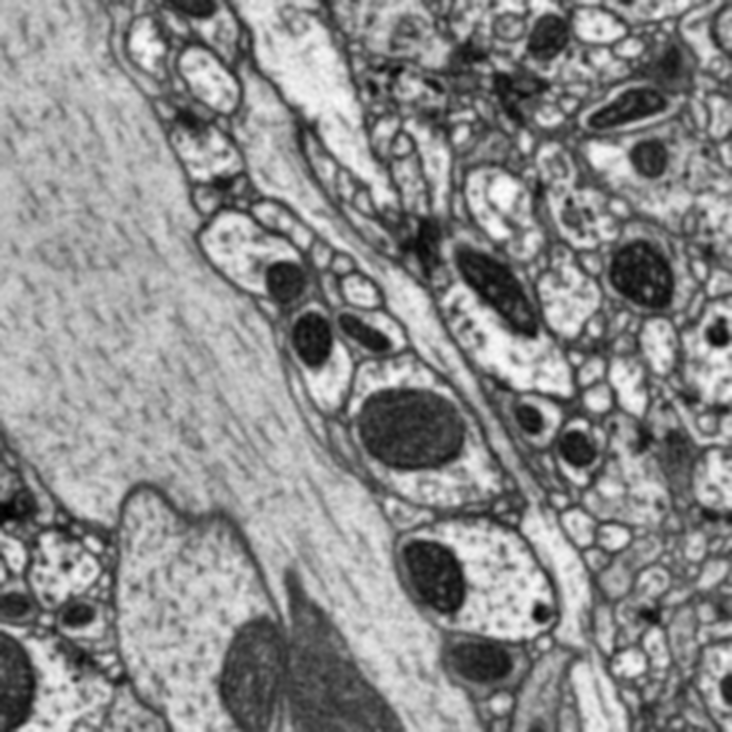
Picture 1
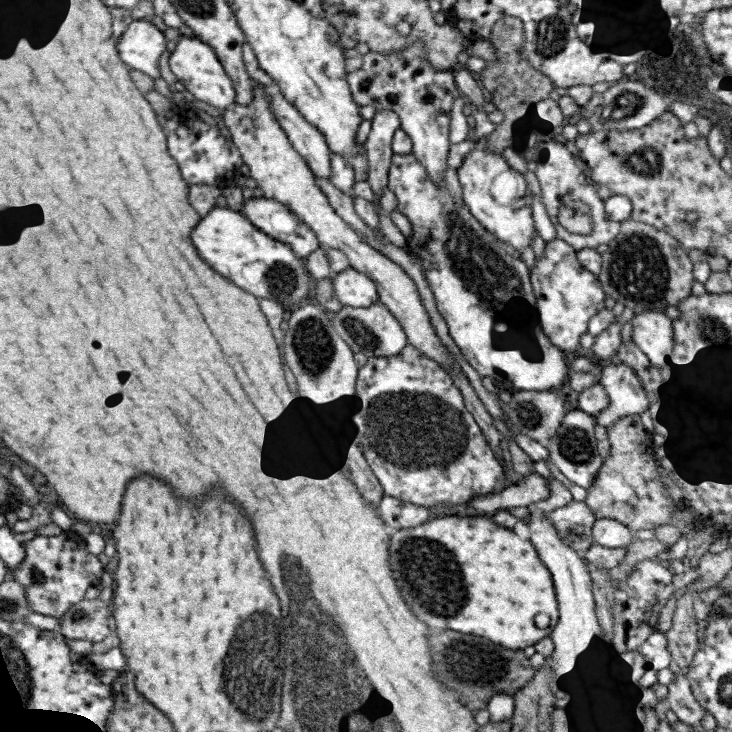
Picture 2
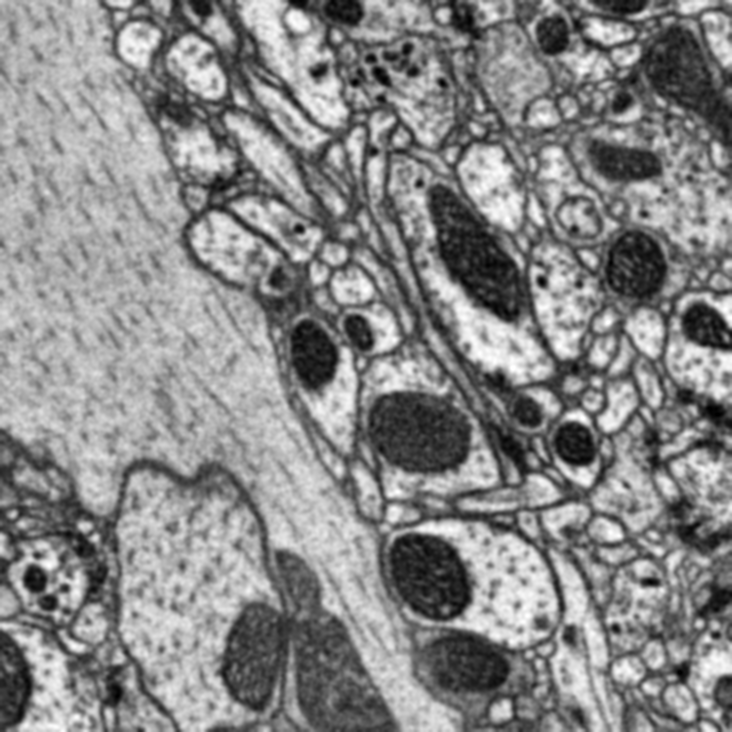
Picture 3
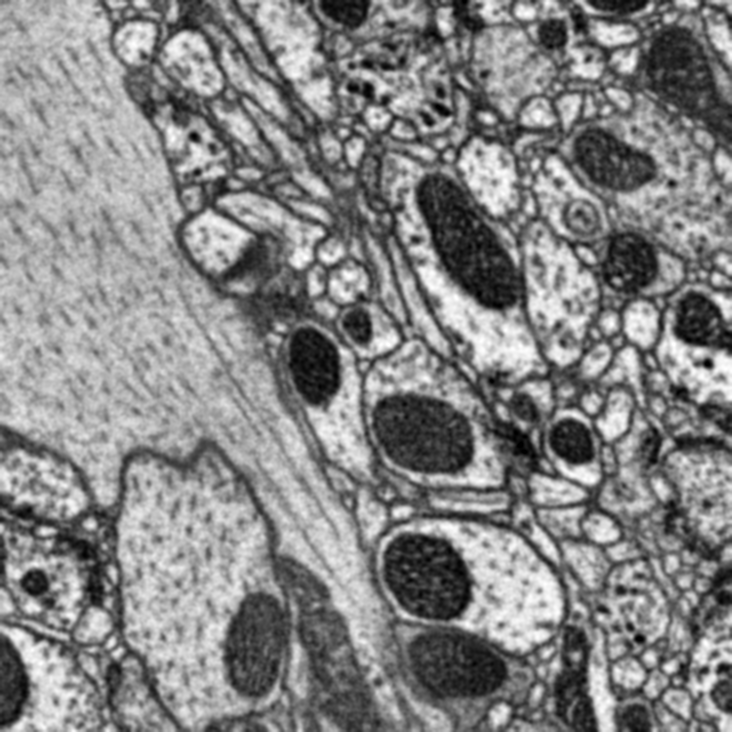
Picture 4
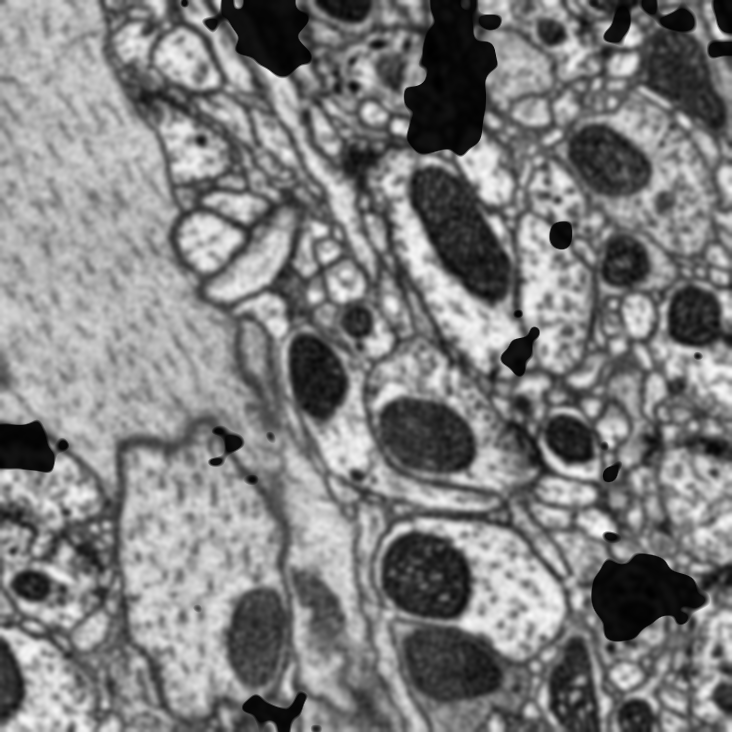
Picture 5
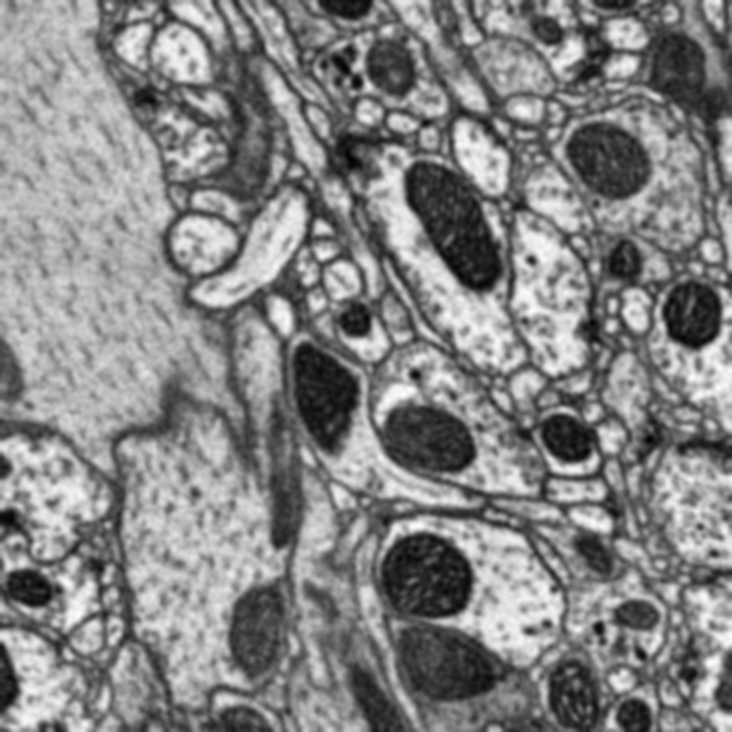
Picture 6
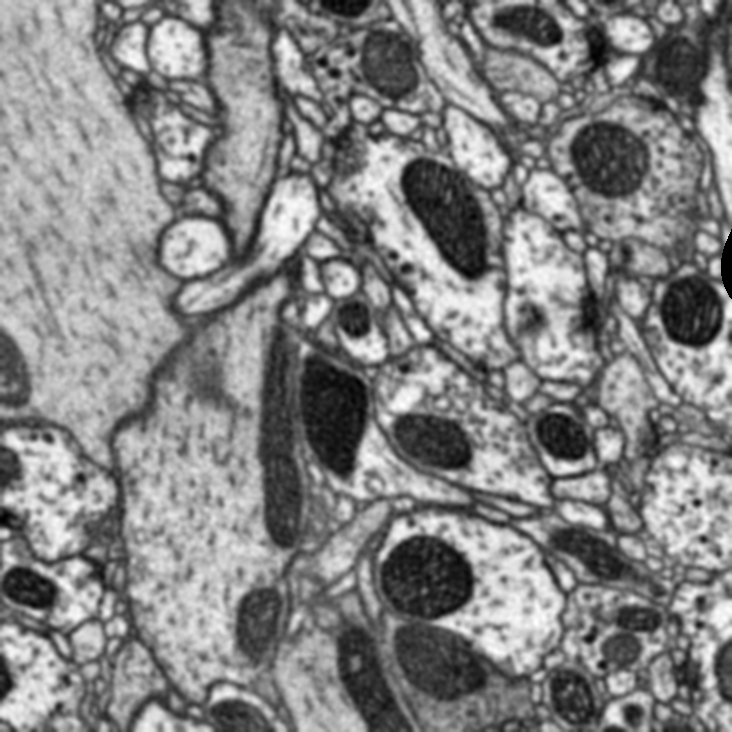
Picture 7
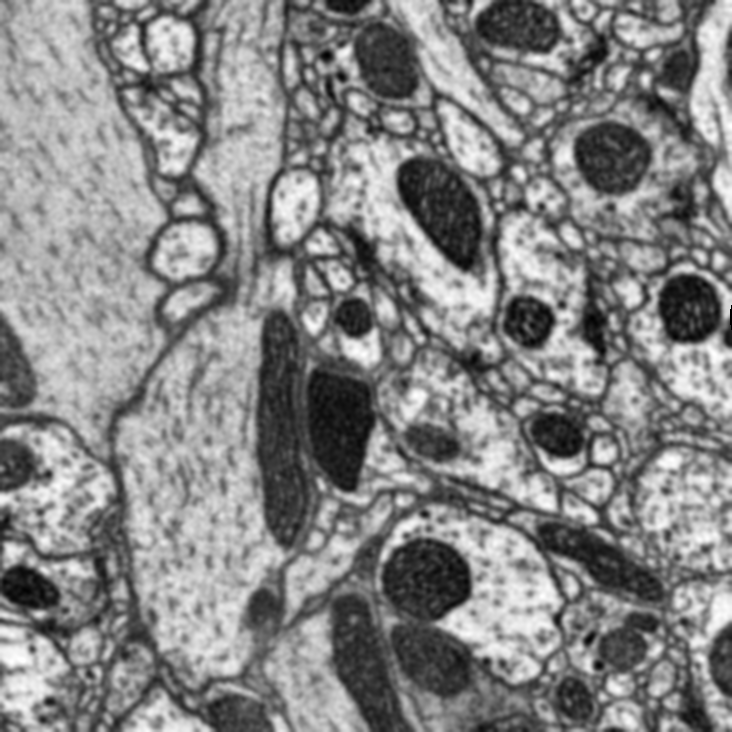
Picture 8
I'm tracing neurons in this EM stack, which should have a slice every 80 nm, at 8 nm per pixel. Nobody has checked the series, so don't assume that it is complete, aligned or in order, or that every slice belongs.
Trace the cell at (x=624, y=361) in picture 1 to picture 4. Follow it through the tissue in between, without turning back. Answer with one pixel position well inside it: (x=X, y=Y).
(x=612, y=424)

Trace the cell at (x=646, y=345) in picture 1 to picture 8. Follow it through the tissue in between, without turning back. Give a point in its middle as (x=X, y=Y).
(x=631, y=295)

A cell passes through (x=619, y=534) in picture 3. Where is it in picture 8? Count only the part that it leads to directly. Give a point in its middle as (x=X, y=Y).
(x=572, y=508)

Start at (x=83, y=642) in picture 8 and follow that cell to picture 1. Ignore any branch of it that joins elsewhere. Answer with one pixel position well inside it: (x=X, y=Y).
(x=81, y=619)

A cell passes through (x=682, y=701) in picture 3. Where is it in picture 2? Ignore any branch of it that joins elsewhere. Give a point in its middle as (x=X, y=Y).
(x=681, y=702)

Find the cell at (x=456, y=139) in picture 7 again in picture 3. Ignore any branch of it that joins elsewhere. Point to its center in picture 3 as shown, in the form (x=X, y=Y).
(x=490, y=182)

